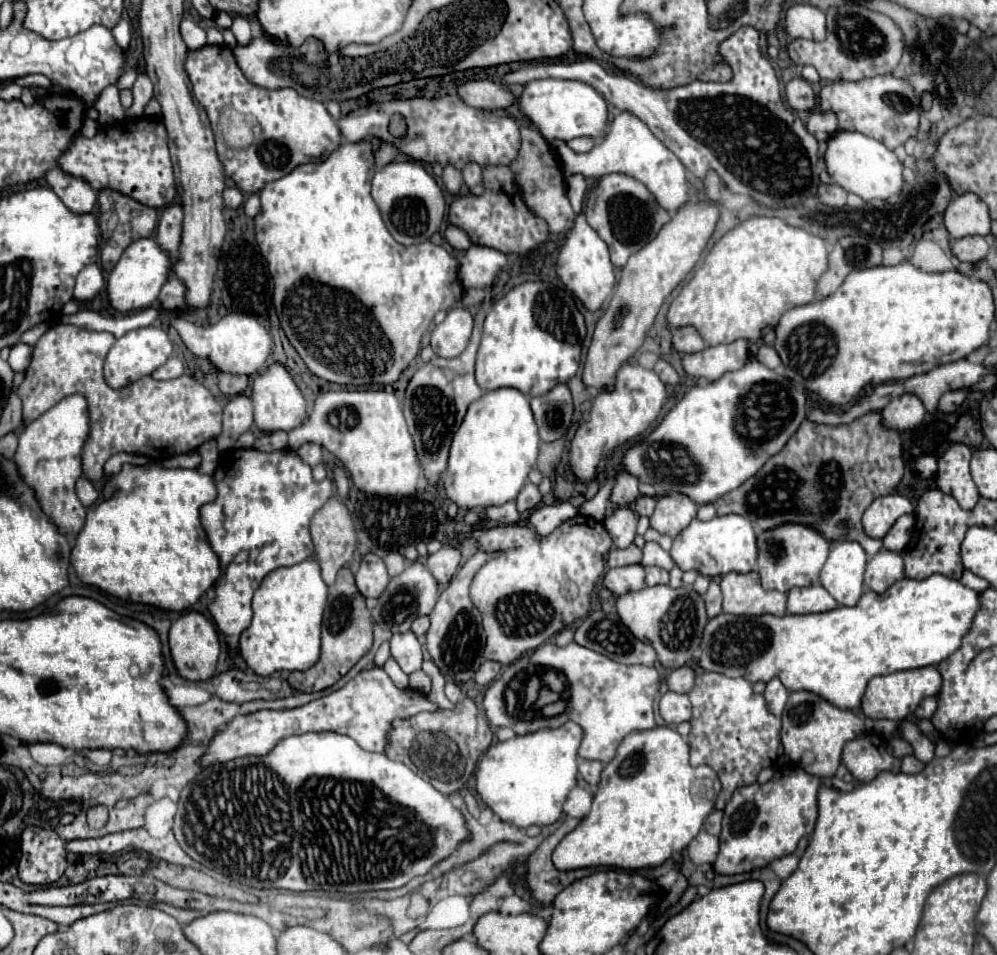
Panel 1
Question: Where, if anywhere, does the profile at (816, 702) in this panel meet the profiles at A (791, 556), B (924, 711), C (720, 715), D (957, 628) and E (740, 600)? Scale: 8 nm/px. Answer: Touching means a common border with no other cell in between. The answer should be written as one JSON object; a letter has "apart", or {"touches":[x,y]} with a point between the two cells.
{"A":"apart","B":"apart","C":{"touches":[781,729]},"D":{"touches":[827,700]},"E":"apart"}

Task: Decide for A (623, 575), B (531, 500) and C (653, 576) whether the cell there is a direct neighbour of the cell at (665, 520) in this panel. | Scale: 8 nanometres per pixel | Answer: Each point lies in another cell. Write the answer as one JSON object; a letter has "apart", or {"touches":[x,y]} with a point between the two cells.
{"A":"apart","B":"apart","C":"apart"}

